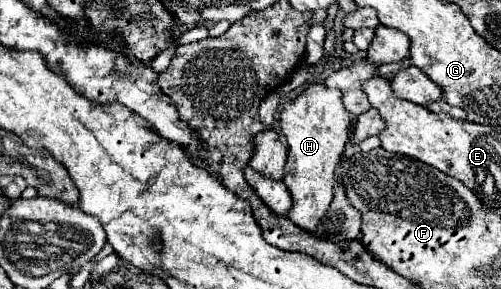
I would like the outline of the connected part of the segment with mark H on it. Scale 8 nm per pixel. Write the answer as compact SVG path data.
M316 82L308 86L296 100L286 102L280 114L280 128L288 142L288 162L284 184L292 194L290 220L296 226L306 230L314 230L322 216L326 214L326 206L330 206L334 182L336 182L336 166L344 154L344 146L348 140L350 114L342 104L342 92L326 88L324 82Z

